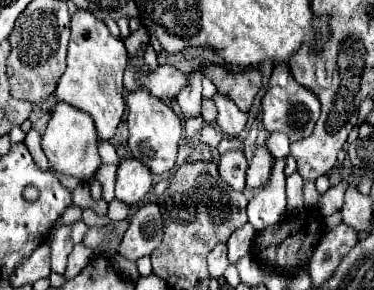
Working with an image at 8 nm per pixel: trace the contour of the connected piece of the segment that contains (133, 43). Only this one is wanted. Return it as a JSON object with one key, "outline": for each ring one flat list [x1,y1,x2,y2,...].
{"outline":[[140,26,138,32,132,32,132,34,124,40,124,46,126,46,126,50,128,50,128,56,130,56,130,58,136,56,138,48,140,48,142,44,146,44,146,42,148,42,148,30,146,30,144,26]]}

